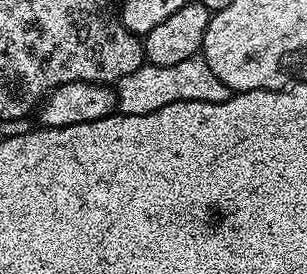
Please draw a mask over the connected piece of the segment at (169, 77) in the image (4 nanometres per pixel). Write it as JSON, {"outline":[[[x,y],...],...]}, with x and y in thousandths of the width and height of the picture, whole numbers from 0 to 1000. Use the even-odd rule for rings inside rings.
{"outline":[[[655,208],[586,223],[577,237],[498,237],[479,230],[453,245],[446,266],[420,266],[420,281],[388,292],[375,318],[381,405],[391,420],[456,420],[537,398],[537,383],[564,383],[577,369],[681,369],[730,376],[759,336],[749,318],[681,252],[681,237]]]}

